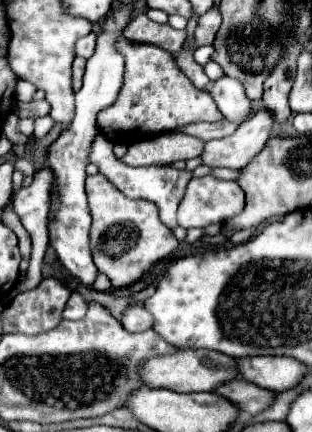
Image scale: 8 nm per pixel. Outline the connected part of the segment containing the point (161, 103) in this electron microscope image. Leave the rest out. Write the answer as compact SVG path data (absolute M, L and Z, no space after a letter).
M125 36L115 44L117 52L125 58L125 80L119 90L117 100L103 108L97 116L97 126L111 138L111 142L121 142L131 146L133 142L151 138L159 132L175 130L177 126L191 122L219 122L219 114L213 98L193 86L193 82L181 72L173 56L153 44L127 42Z

